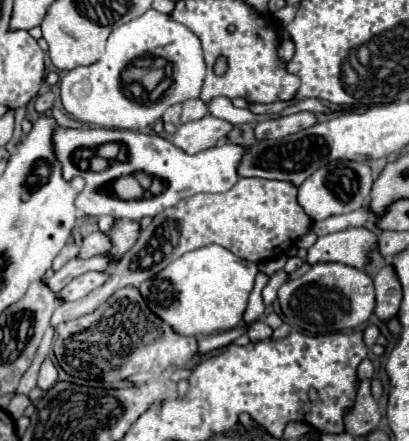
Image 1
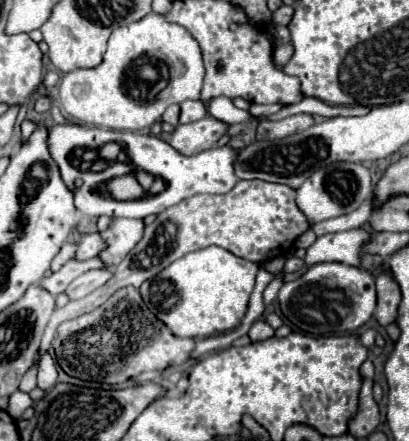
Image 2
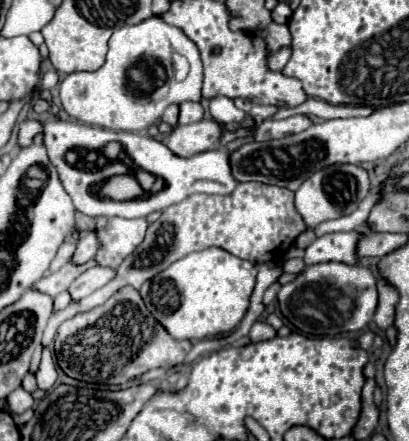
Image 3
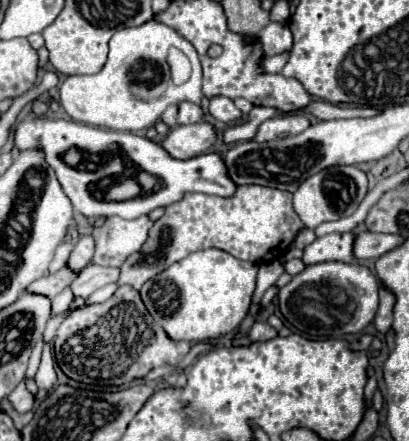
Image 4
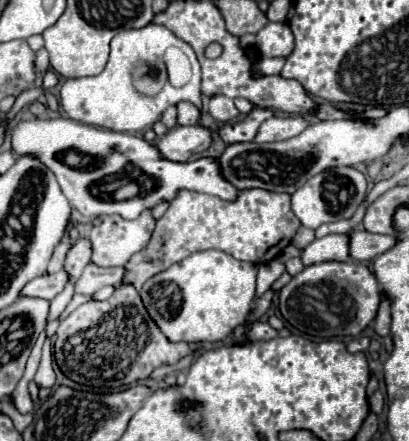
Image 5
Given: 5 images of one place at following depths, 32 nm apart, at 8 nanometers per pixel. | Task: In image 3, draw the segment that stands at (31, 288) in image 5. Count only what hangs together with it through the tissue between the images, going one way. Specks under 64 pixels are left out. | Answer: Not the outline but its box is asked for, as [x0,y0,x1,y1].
[32,260,96,296]

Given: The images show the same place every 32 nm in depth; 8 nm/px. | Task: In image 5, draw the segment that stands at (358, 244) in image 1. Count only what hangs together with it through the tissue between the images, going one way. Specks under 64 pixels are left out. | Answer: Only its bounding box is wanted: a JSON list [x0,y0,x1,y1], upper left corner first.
[302,234,348,266]

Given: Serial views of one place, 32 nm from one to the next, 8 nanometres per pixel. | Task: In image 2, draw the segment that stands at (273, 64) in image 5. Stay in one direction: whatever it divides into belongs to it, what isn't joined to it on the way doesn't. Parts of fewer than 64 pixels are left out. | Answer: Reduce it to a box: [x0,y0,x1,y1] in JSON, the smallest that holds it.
[272,44,294,68]

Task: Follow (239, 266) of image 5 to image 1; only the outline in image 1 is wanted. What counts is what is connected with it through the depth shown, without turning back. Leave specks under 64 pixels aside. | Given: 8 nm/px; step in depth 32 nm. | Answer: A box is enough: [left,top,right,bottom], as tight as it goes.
[140,244,256,336]

